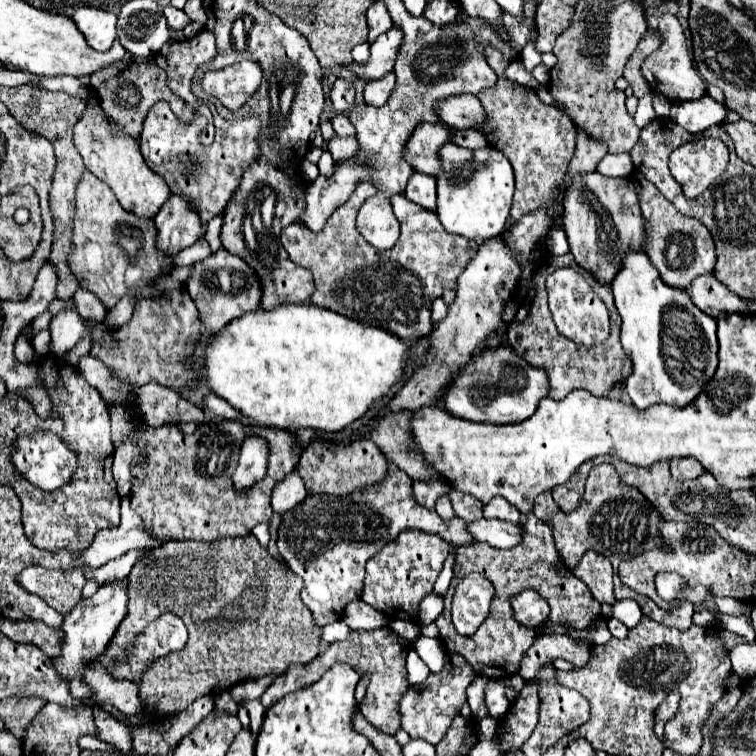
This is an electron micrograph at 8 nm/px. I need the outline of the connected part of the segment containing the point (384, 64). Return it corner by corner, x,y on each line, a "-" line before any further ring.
394,26
392,30
388,30
380,38
376,38
376,42
370,46
368,62
364,62
364,64
352,62
346,68
364,80
382,78
394,68
396,50
400,48
400,42
402,42
402,32

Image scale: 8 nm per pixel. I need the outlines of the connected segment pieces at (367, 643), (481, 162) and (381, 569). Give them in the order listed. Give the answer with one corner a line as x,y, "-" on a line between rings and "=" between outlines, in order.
378,628
378,630
368,630
368,632
352,632
348,640
332,642
328,646
328,650
324,654
316,656
310,664
290,664
290,668
284,674
280,674
278,680
274,680
274,684
270,684
270,688
262,694
260,702
264,704
264,708
270,708
286,692
294,692
302,686
308,686
308,684
320,680
322,674
336,662
346,662
346,664
354,666
358,670
358,674
364,674
364,672
372,674
370,686
367,687
366,696
360,704
362,716
366,716
366,720
380,732
394,736
402,728
402,716
398,716
398,704
400,704
402,696
406,694
406,690
410,688
408,672
406,672
406,654
410,652
410,648
412,648
412,644
408,640
396,636
388,628
=
456,144
442,146
442,172
436,174
438,182
438,208
436,214
442,220
442,226
450,234
458,234
470,240
486,240
504,232
510,204
514,194
514,176
512,166
496,148
468,150
=
404,530
396,540
386,544
386,548
368,560
362,600
380,612
386,612
388,620
400,618
418,622
418,604
432,592
448,552
450,544
440,536
422,530

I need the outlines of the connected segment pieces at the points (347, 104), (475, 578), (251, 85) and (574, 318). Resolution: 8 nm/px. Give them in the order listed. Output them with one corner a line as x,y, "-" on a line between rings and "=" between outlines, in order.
338,78
330,90
330,100
338,112
350,110
354,106
354,96
356,96
356,92
354,92
352,82
348,82
344,78
=
470,574
458,586
452,602
452,622
458,634
472,636
486,614
490,614
490,604
494,600
494,584
486,576
=
240,62
222,70
208,70
200,86
206,94
218,98
224,108
236,112
254,96
262,84
262,68
256,62
=
560,268
548,276
548,298
554,324
558,326
558,332
566,338
580,344
598,344
610,336
608,310
604,302
592,292
592,288
574,268

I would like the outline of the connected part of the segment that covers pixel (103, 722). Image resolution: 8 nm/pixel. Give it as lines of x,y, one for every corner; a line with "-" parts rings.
92,702
92,706
96,708
94,716
96,716
96,726
98,726
98,738
118,746
126,754
134,754
132,752
132,742
130,742
128,728
124,724
120,724
118,720
114,720
112,716
106,716
106,712
98,704

